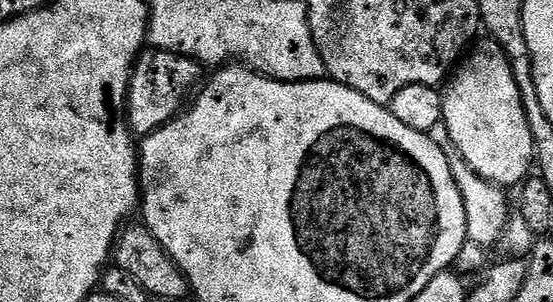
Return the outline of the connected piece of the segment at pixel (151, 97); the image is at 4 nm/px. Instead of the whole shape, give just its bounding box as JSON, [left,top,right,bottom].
[126,51,202,139]

